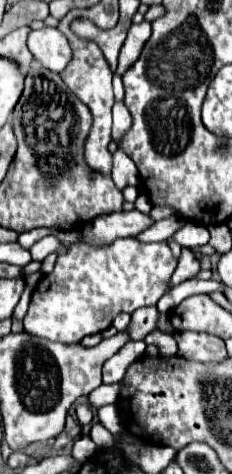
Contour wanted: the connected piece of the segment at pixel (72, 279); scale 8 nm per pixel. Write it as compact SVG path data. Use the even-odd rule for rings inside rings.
M125 237L109 245L75 243L59 253L53 271L37 283L23 319L25 331L59 343L79 343L85 335L105 331L121 311L133 313L139 307L157 305L169 287L175 267L177 259L165 241L143 243L135 237Z

